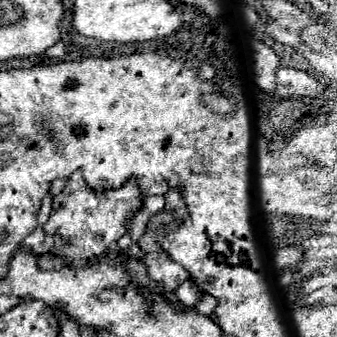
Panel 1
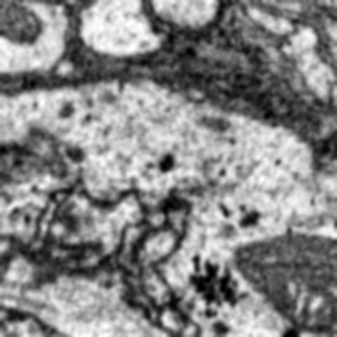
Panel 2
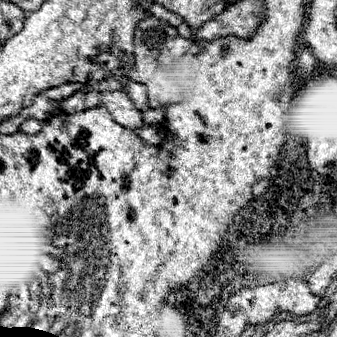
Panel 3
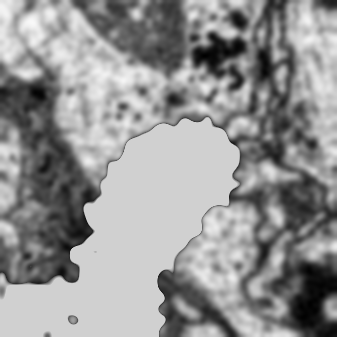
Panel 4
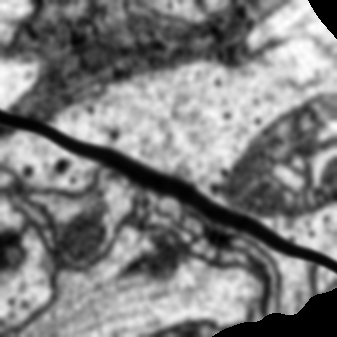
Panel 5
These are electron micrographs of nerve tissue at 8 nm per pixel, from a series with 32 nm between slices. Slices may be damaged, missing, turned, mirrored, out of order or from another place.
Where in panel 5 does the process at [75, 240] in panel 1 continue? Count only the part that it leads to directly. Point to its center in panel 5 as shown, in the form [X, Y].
[87, 227]

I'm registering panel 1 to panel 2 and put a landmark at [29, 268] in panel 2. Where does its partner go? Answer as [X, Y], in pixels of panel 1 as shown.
[32, 256]

